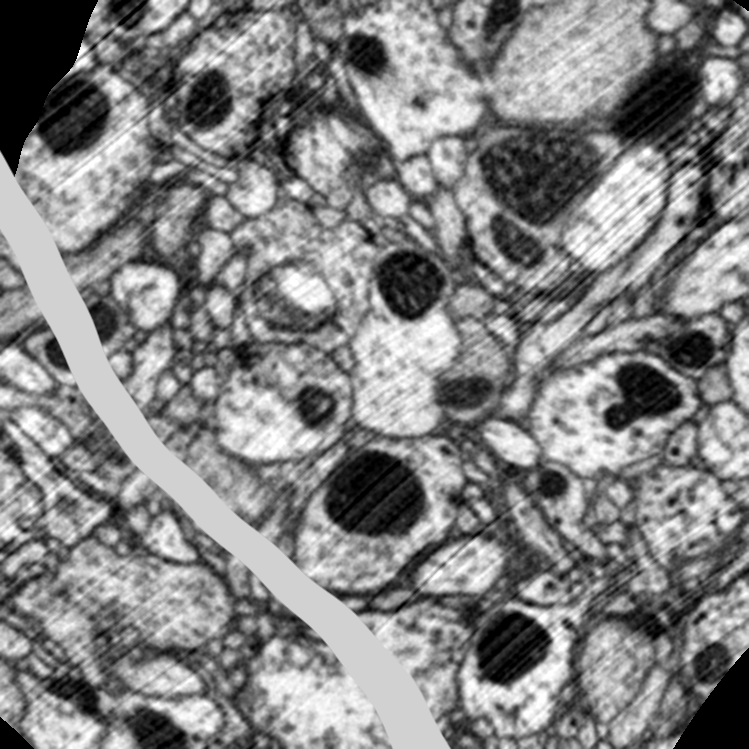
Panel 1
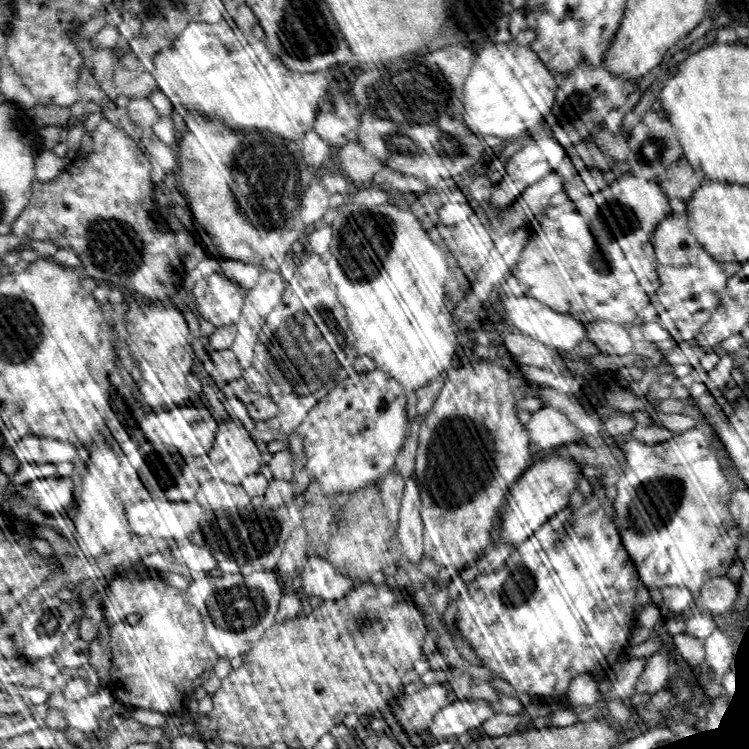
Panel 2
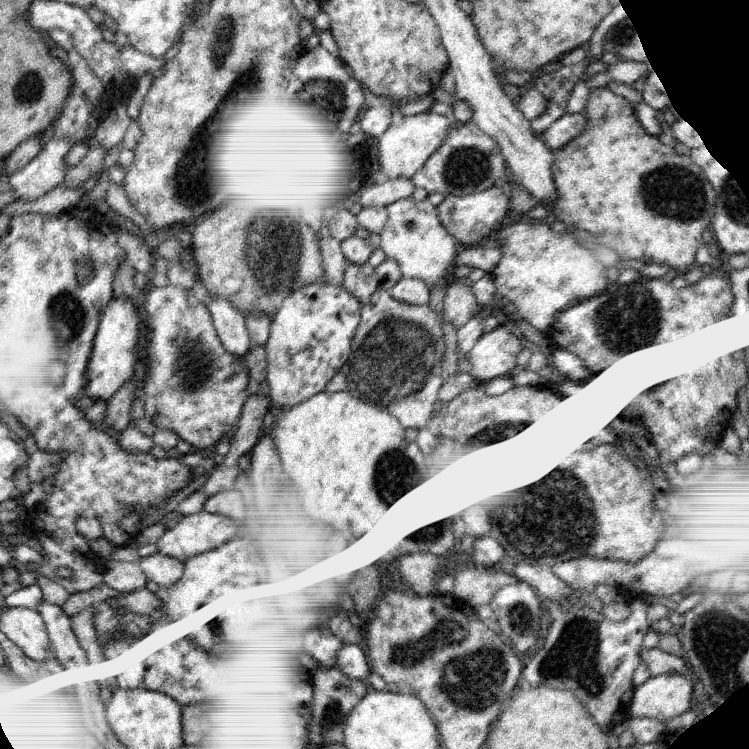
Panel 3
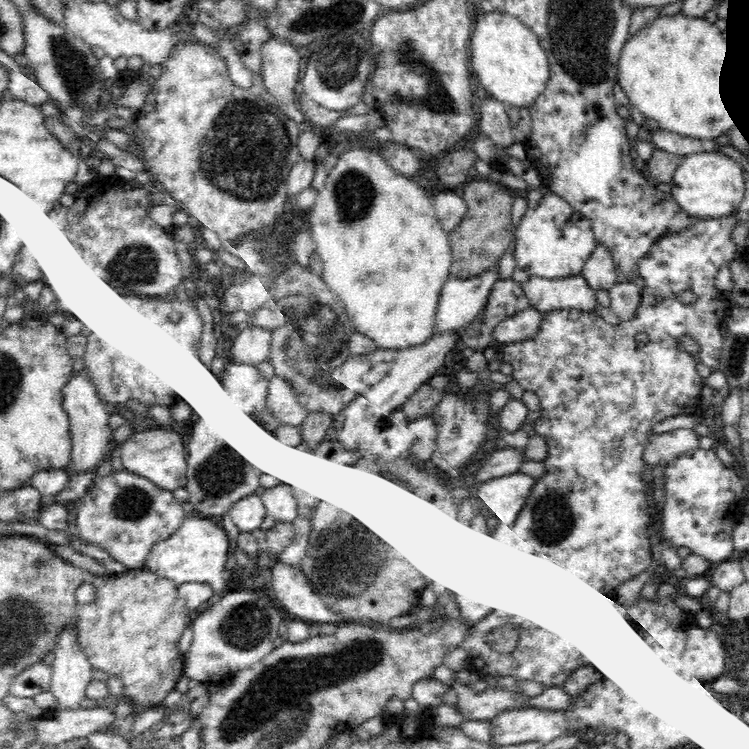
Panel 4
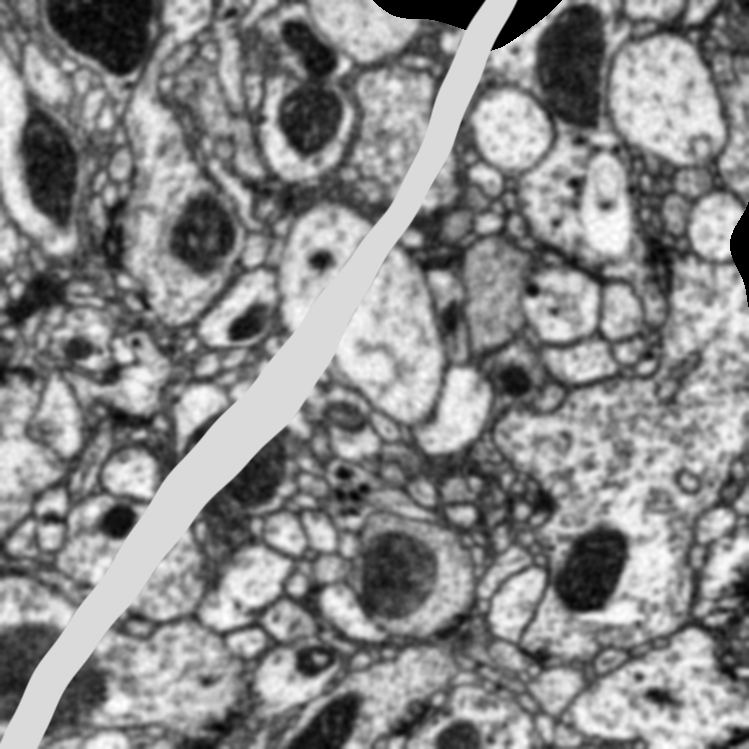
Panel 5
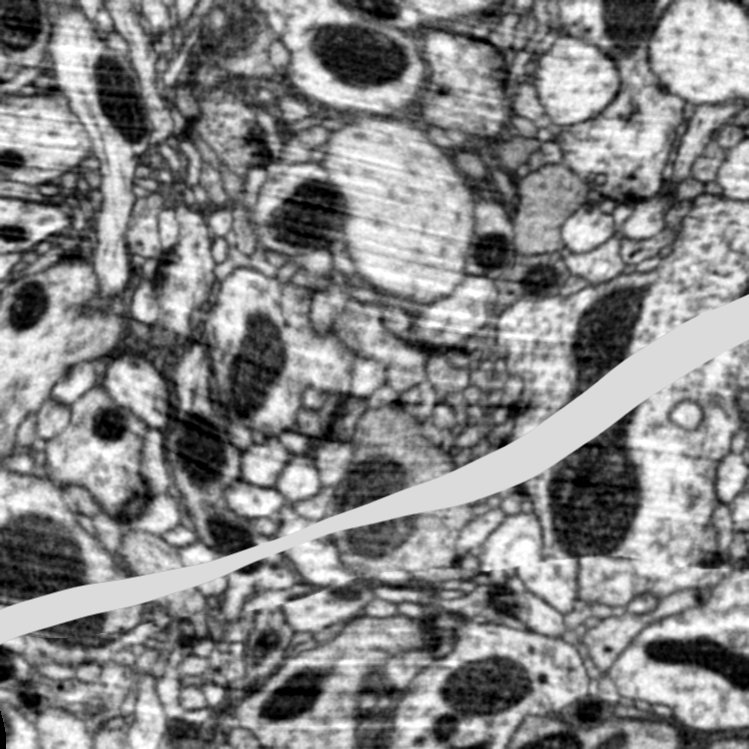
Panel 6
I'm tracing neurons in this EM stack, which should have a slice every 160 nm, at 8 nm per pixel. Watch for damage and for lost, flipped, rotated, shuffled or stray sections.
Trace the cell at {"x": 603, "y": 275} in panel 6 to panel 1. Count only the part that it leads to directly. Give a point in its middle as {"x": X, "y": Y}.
{"x": 511, "y": 441}

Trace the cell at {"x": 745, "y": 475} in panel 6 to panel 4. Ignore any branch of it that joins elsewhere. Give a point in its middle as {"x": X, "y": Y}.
{"x": 666, "y": 447}

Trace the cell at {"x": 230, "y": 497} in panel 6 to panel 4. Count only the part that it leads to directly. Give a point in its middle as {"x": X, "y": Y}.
{"x": 199, "y": 551}

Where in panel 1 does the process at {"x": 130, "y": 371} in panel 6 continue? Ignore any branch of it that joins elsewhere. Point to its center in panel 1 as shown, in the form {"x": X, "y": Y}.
{"x": 150, "y": 293}

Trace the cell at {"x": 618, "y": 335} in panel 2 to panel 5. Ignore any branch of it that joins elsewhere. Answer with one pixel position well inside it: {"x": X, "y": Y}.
{"x": 623, "y": 313}

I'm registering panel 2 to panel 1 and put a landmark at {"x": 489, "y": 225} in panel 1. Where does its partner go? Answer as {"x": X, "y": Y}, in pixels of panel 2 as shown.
{"x": 397, "y": 152}

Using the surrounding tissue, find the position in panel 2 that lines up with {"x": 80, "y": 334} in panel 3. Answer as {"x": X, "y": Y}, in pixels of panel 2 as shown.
{"x": 528, "y": 550}

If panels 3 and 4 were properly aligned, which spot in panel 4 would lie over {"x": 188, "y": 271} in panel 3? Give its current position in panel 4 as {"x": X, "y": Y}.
{"x": 417, "y": 588}

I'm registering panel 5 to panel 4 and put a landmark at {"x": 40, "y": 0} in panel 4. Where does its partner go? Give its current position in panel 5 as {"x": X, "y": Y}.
{"x": 14, "y": 71}

